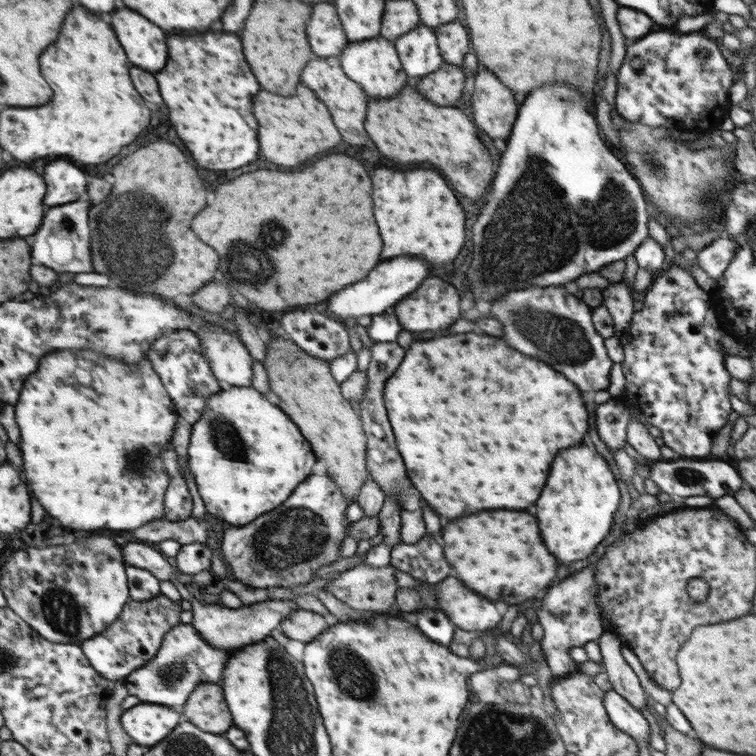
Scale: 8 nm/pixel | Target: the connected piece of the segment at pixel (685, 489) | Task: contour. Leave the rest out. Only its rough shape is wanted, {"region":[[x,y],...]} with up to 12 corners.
{"region":[[727,459],[649,463],[672,497],[733,496],[745,485]]}

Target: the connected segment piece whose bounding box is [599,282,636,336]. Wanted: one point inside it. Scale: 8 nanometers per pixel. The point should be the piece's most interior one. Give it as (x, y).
(617, 298)

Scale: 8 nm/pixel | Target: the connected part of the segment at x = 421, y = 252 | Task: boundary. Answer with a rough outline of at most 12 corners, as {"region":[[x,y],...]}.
{"region":[[377,168],[383,258],[451,262],[463,210],[435,170]]}

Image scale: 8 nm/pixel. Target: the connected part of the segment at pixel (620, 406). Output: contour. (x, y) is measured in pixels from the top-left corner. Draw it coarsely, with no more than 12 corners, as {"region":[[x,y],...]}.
{"region":[[619,398],[595,408],[595,432],[609,450],[625,444],[629,412]]}

